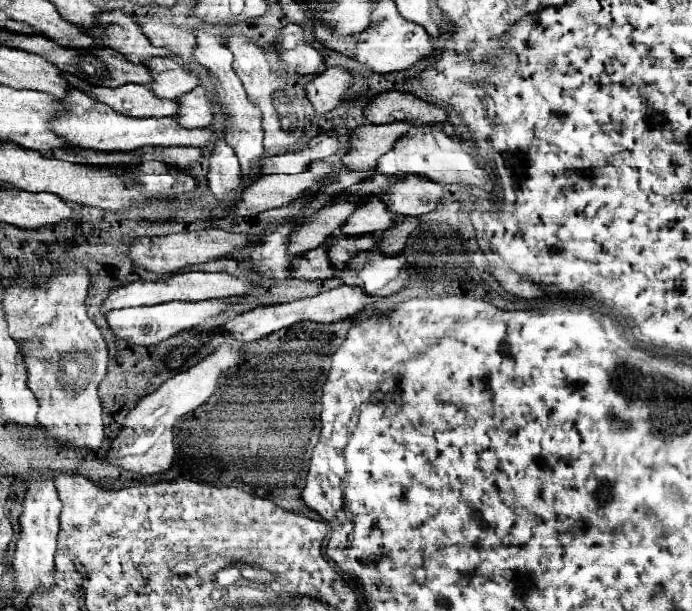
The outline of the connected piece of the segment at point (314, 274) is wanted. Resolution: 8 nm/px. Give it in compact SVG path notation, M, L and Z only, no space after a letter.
M315 248L313 252L305 252L291 260L291 276L299 280L327 280L335 276L335 268L327 260L325 248Z

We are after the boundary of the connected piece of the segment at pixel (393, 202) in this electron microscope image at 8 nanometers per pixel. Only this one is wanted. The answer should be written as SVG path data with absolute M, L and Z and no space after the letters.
M403 176L393 182L389 192L381 192L381 200L389 204L393 214L421 216L435 210L441 202L443 186L423 176Z

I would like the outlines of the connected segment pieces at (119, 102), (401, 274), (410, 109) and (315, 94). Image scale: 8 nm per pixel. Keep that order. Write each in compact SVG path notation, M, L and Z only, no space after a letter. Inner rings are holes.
M69 76L73 80L75 88L83 88L93 100L101 100L103 104L111 106L113 110L133 116L133 118L149 118L149 116L175 116L177 114L177 102L173 100L163 100L153 96L153 92L147 86L139 84L123 84L117 88L105 88L105 86L91 86L85 84L85 80L77 76ZM163 112L173 112L173 114L163 114Z
M377 250L353 256L339 278L343 284L359 286L369 296L391 296L409 284L405 256L383 256Z
M389 90L371 98L363 116L371 124L391 124L391 122L417 122L417 124L439 124L447 120L445 110L435 104L423 102L413 94Z
M327 68L307 82L307 98L313 104L315 112L325 114L339 106L339 102L349 94L353 76L343 68Z

